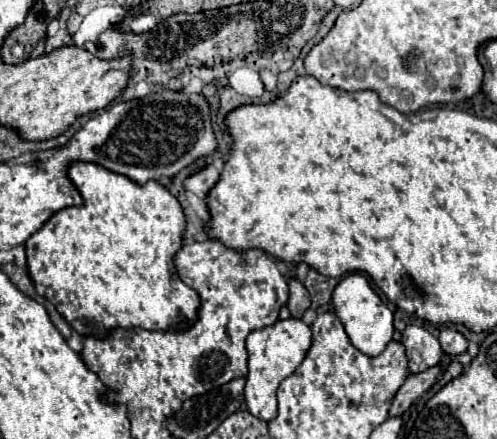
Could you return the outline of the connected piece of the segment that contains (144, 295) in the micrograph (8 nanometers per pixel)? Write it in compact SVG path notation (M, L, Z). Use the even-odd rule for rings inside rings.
M73 163L69 167L69 177L75 183L75 187L79 187L81 195L83 195L83 205L81 207L67 207L57 211L35 235L31 235L25 243L27 247L27 267L29 267L29 277L37 289L39 295L43 295L47 301L51 301L55 305L55 309L65 317L65 321L71 325L73 331L77 331L81 337L93 337L93 339L105 339L113 329L121 327L121 329L129 329L129 327L139 327L139 329L147 329L147 331L175 331L179 327L183 327L183 323L189 323L189 319L197 321L197 311L201 307L201 299L197 295L197 291L193 291L189 285L185 285L175 269L173 257L177 255L177 251L183 247L183 235L187 229L187 221L183 215L183 209L179 205L179 201L157 181L149 181L147 185L139 187L135 185L131 179L117 175L113 171L107 171L99 165L93 163Z

